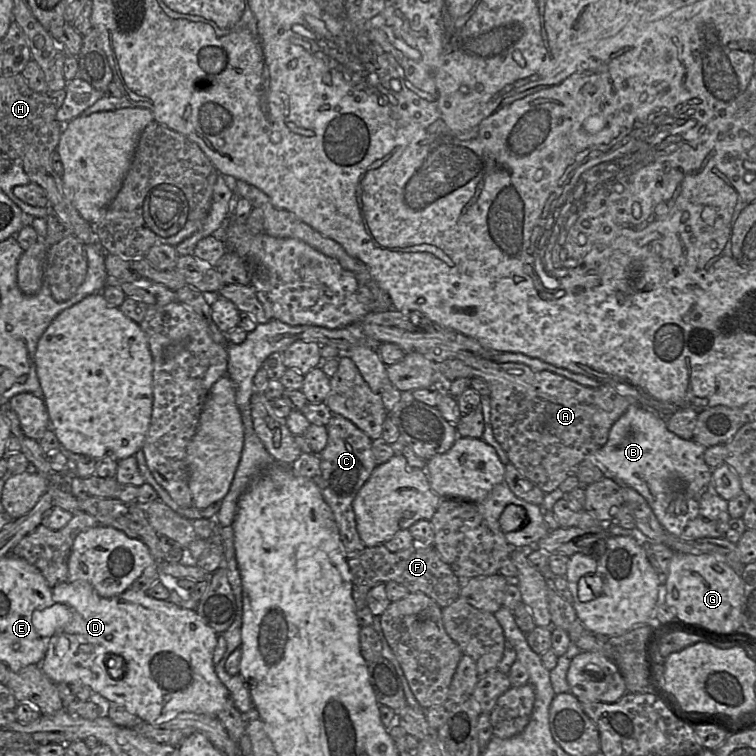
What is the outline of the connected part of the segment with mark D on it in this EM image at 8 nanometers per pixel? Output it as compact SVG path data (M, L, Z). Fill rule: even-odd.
M85 581L63 582L52 589L54 601L64 604L70 610L70 621L63 627L63 632L54 635L49 643L45 657L40 662L40 669L55 684L66 683L68 685L81 682L89 686L93 695L97 695L100 701L106 704L116 703L123 706L129 713L136 715L142 722L159 725L176 717L181 712L193 712L197 714L207 714L217 716L224 708L233 705L229 690L221 682L215 672L213 663L213 652L218 642L218 634L208 626L196 610L179 608L169 600L158 600L149 597L145 592L137 591L132 588L118 596L104 598L98 595L94 588ZM110 654L119 655L124 659L125 671L117 667L115 670L108 669L107 660Z

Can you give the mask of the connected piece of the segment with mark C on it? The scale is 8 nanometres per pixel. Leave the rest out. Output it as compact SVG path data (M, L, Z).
M333 415L326 428L327 444L319 454L316 454L319 455L321 462L321 476L318 486L323 499L333 512L342 548L348 560L359 556L366 547L356 529L352 503L359 489L377 466L372 450L373 440L353 422L340 415Z

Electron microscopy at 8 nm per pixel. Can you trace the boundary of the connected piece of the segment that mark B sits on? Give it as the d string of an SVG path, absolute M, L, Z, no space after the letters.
M631 405L610 429L606 444L589 454L579 466L598 466L604 475L610 475L622 485L629 486L645 498L661 526L679 538L722 538L731 519L728 501L715 490L712 469L704 461L706 447L693 440L684 440L666 427L666 418L660 418L639 405Z

